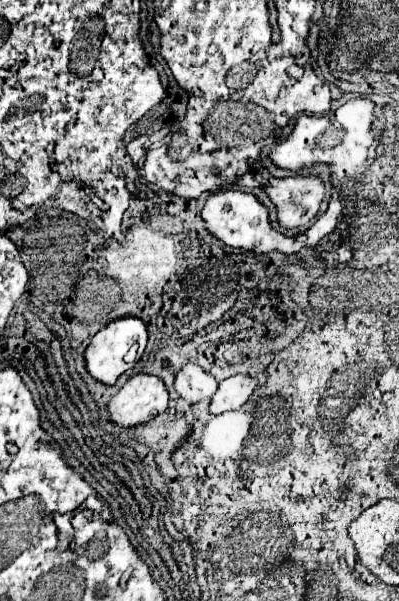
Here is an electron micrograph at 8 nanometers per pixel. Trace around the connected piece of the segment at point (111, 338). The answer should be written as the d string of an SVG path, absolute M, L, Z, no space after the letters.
M133 316L119 318L119 320L111 322L107 328L99 330L91 338L91 342L89 342L89 346L83 354L85 368L97 382L101 382L105 386L113 386L125 370L129 370L139 361L145 350L145 344L147 344L145 324L139 318L133 318Z

